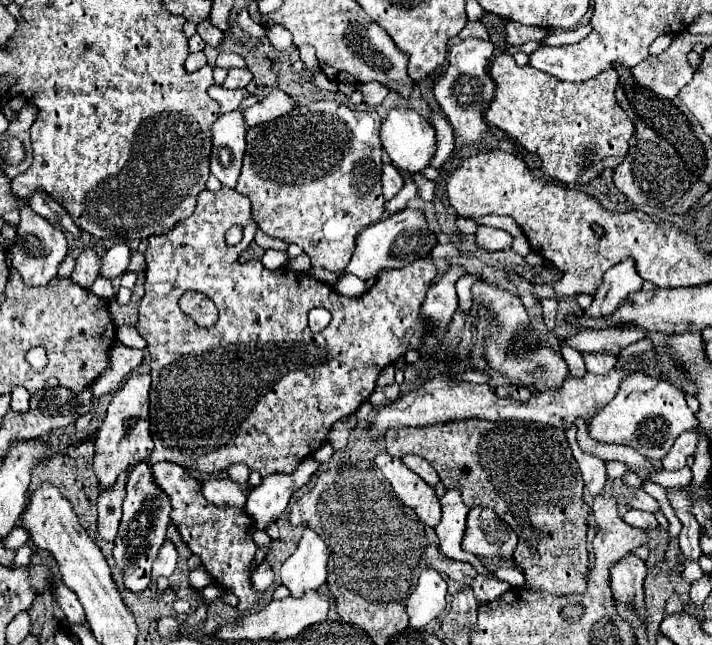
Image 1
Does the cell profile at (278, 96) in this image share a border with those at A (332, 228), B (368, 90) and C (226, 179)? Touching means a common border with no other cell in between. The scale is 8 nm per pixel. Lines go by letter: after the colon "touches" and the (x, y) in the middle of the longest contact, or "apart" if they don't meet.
A: touches (271, 120)
B: apart
C: touches (244, 120)

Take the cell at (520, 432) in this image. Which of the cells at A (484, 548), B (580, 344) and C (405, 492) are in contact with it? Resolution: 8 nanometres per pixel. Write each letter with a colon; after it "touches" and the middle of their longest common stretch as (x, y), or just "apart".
A: touches (504, 521)
B: apart
C: touches (392, 455)

